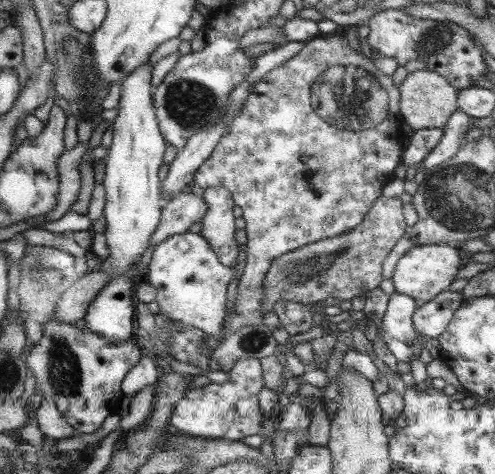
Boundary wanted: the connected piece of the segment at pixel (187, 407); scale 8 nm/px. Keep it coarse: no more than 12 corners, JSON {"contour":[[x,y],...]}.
{"contour":[[260,360],[187,391],[170,427],[242,441],[263,433]]}

